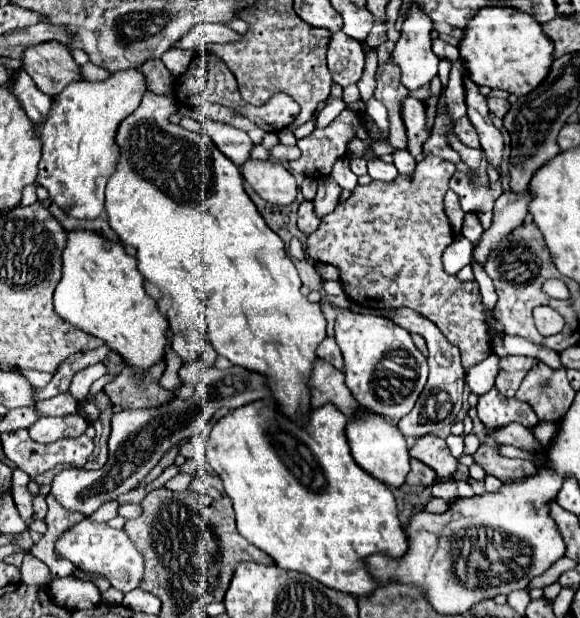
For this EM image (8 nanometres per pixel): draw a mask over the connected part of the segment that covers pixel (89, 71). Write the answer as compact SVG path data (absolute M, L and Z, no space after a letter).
M86 64L86 66L82 66L82 74L84 74L84 78L86 80L96 80L96 82L100 82L100 80L108 80L108 70L104 70L104 68L100 68L100 66L94 66L94 64Z

